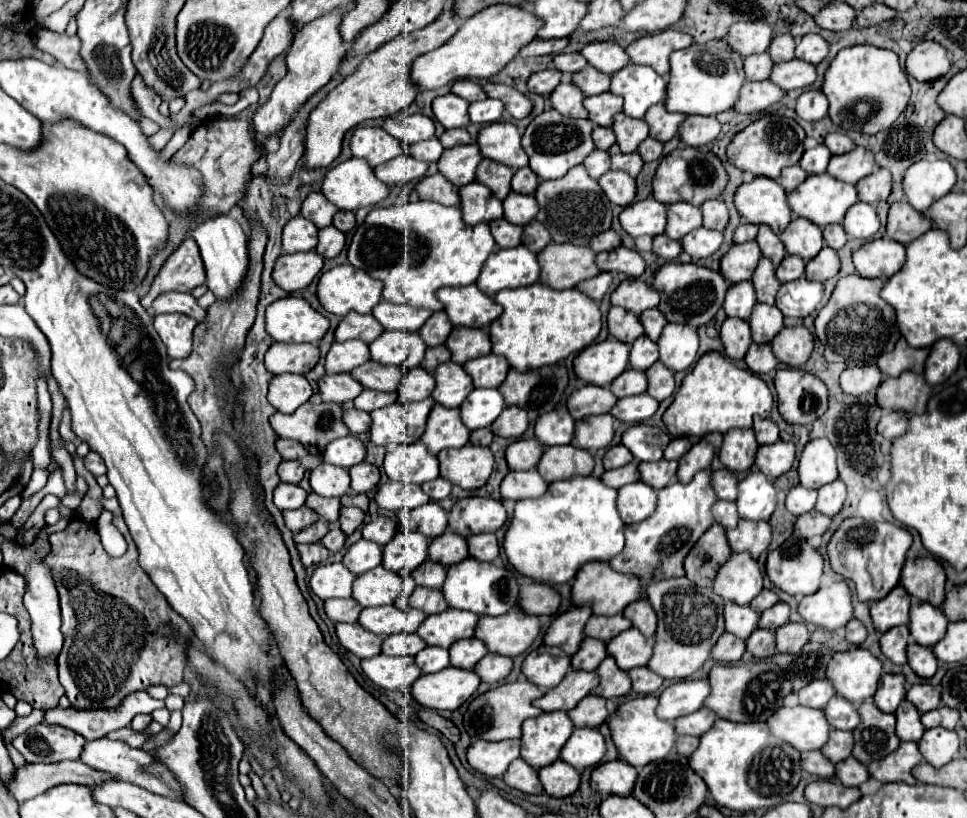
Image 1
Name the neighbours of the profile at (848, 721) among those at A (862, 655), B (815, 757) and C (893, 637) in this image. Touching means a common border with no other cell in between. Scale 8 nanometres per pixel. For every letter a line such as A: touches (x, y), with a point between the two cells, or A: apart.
A: touches (847, 699)
B: apart
C: apart

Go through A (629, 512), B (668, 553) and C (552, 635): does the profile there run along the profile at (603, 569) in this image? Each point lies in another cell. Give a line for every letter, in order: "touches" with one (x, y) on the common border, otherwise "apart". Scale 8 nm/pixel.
A: apart
B: touches (628, 572)
C: touches (584, 605)

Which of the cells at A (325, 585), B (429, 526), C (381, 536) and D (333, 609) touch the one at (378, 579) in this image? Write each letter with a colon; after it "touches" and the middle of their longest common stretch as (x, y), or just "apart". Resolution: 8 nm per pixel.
A: touches (352, 586)
B: apart
C: apart
D: touches (357, 601)

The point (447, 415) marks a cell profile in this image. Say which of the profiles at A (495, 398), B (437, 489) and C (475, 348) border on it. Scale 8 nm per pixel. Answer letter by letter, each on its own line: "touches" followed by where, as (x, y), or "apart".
A: touches (463, 420)
B: apart
C: apart

